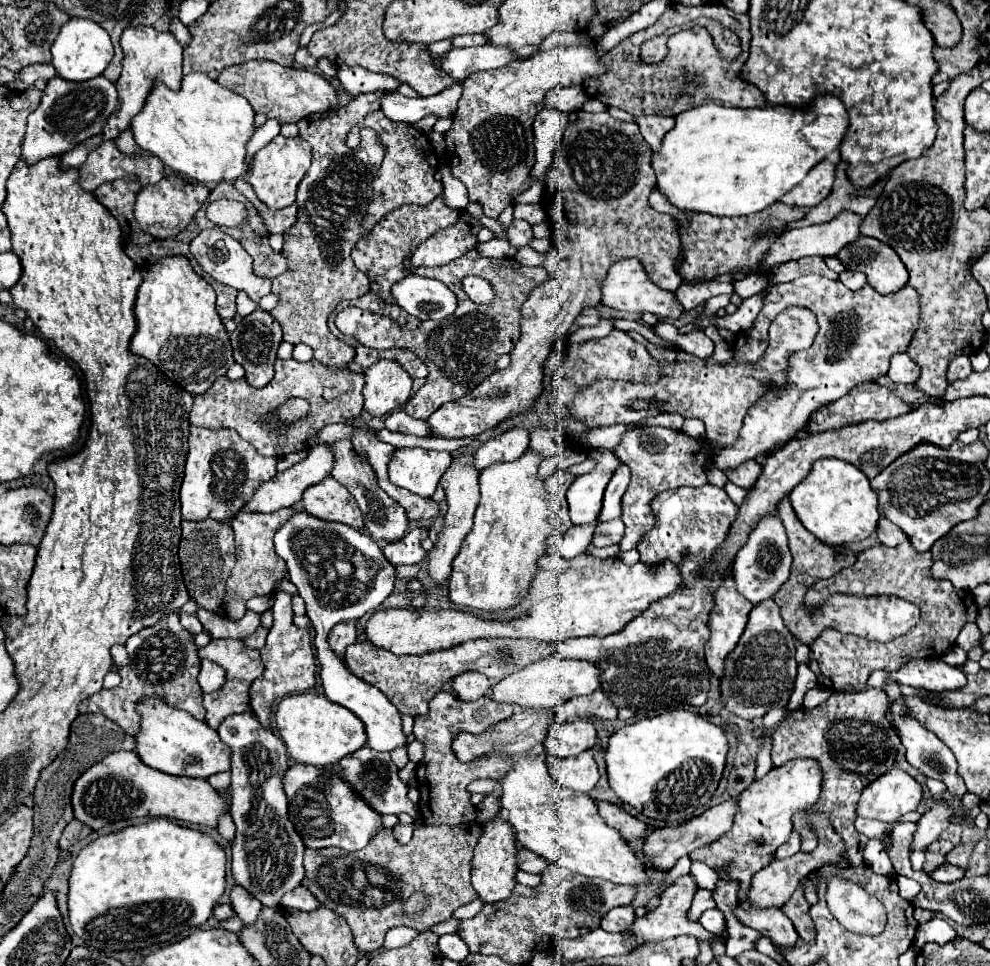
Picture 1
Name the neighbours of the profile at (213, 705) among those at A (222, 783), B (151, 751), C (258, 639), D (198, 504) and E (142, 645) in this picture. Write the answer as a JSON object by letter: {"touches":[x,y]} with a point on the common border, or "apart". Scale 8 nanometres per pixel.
{"A":"apart","B":{"touches":[210,726]},"C":{"touches":[248,646]},"D":"apart","E":{"touches":[203,706]}}

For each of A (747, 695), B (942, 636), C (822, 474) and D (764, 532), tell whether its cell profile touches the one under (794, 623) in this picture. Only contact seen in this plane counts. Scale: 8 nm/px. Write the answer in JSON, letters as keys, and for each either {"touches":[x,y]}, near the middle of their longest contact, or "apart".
{"A":{"touches":[784,622]},"B":{"touches":[844,568]},"C":{"touches":[807,529]},"D":{"touches":[789,552]}}

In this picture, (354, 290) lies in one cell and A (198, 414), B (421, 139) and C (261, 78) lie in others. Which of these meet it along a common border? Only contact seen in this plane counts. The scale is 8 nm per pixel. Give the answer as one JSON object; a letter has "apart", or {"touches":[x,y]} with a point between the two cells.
{"A":{"touches":[328,364]},"B":{"touches":[367,205]},"C":{"touches":[315,113]}}

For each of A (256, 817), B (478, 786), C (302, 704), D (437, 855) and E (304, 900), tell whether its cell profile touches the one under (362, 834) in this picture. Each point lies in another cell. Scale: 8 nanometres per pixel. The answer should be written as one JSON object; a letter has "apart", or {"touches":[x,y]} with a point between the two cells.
{"A":{"touches":[287,810]},"B":"apart","C":{"touches":[306,764]},"D":{"touches":[346,849]},"E":"apart"}

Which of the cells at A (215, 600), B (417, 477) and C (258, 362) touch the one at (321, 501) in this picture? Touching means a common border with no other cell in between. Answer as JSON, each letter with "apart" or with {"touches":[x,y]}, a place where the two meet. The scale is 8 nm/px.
{"A":"apart","B":"apart","C":"apart"}

